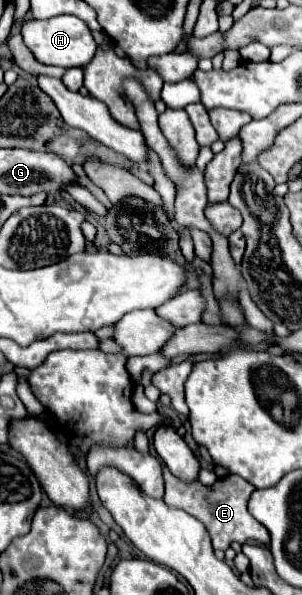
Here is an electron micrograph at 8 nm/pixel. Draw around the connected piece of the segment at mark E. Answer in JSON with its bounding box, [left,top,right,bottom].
[162,465,270,551]

